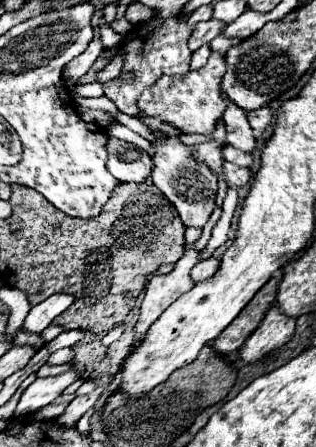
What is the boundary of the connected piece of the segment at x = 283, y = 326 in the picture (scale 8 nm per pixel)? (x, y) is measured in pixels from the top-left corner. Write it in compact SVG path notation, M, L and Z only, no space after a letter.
M277 306L271 308L271 312L263 318L261 326L251 334L251 338L245 340L243 348L239 350L239 358L245 364L253 364L259 358L267 356L269 352L285 346L295 332L295 318L289 318L277 310Z

